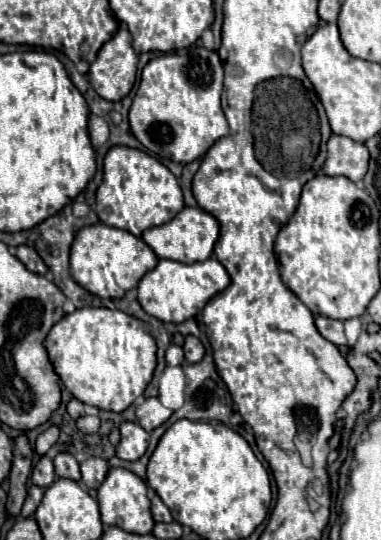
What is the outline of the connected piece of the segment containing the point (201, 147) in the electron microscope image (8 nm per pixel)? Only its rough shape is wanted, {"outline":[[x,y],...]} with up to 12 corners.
{"outline":[[196,44],[152,58],[128,116],[188,164],[230,132],[222,62]]}

